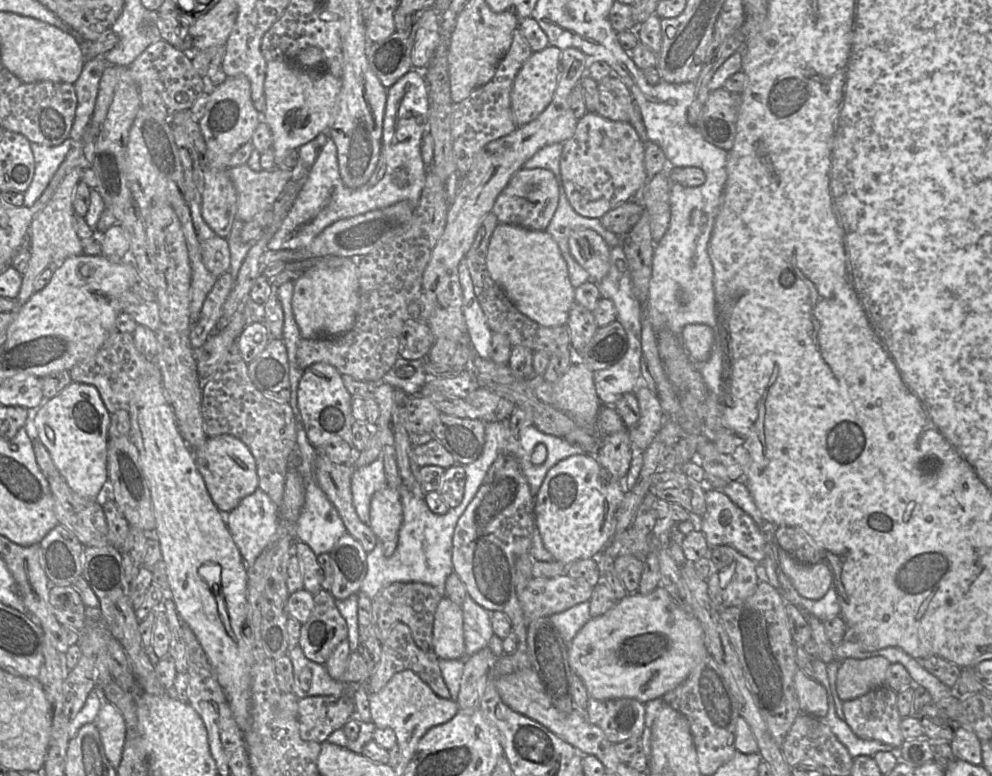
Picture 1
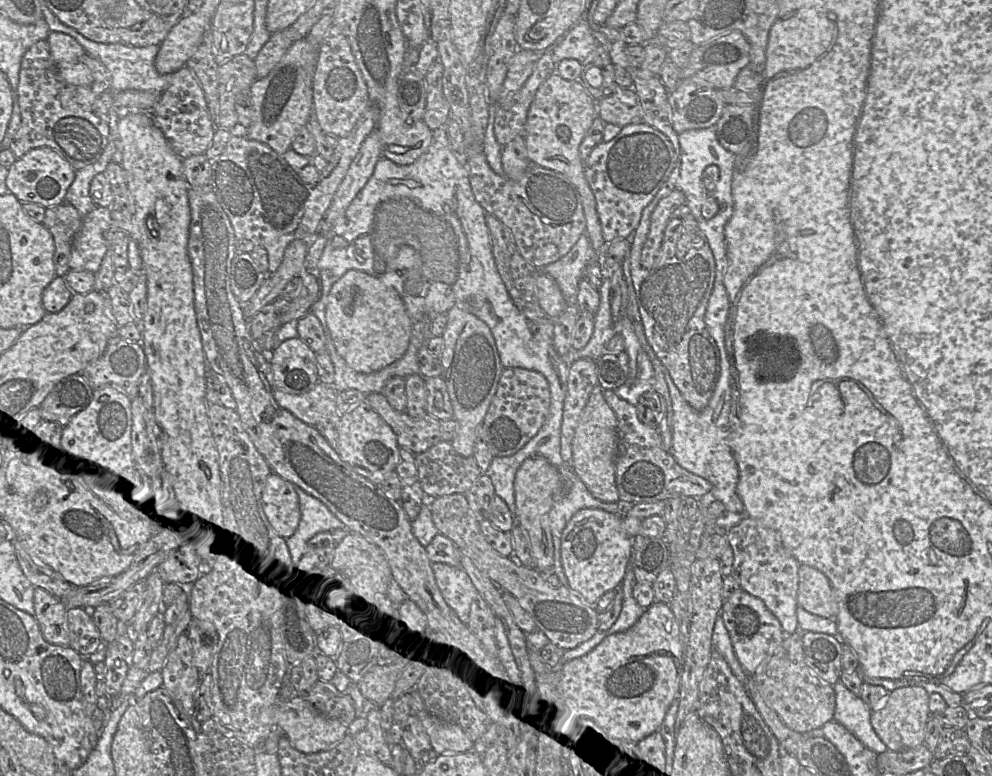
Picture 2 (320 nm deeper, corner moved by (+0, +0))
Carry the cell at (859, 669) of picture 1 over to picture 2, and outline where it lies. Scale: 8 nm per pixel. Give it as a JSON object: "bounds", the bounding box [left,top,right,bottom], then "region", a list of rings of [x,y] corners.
{"bounds":[871,685,931,752],"region":[[[907,685],[889,691],[881,707],[871,712],[871,725],[892,752],[915,748],[924,744],[925,729],[931,713],[929,710],[929,694],[919,685]]]}

